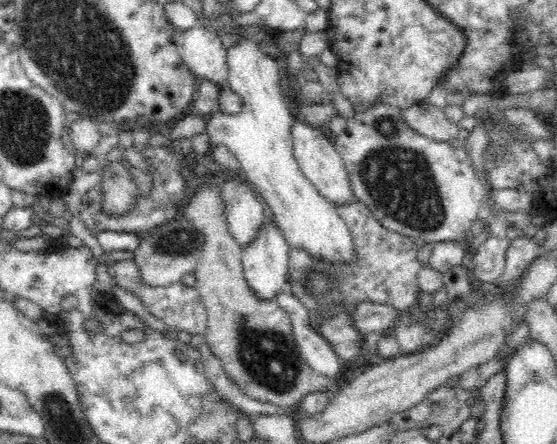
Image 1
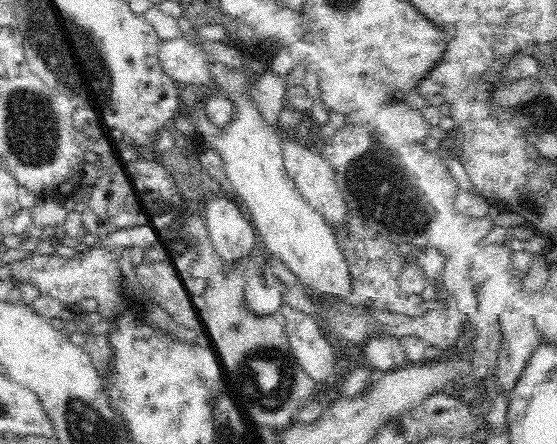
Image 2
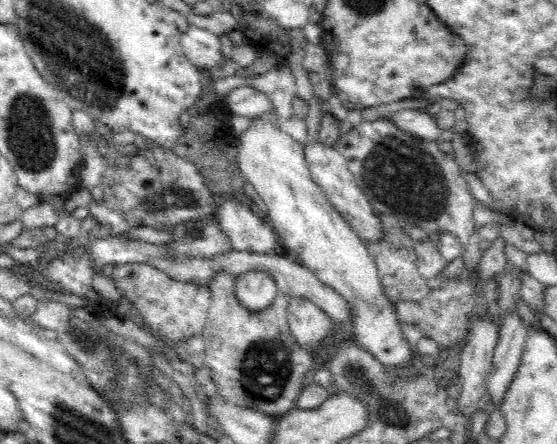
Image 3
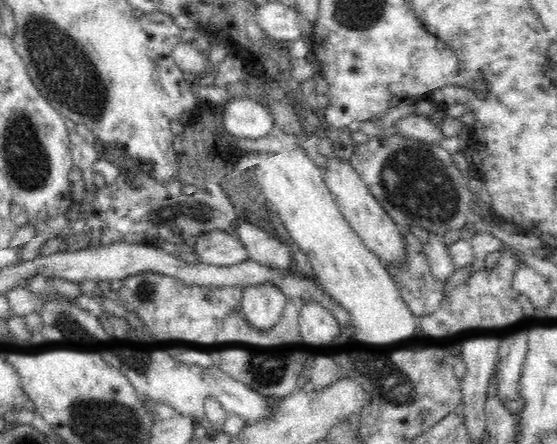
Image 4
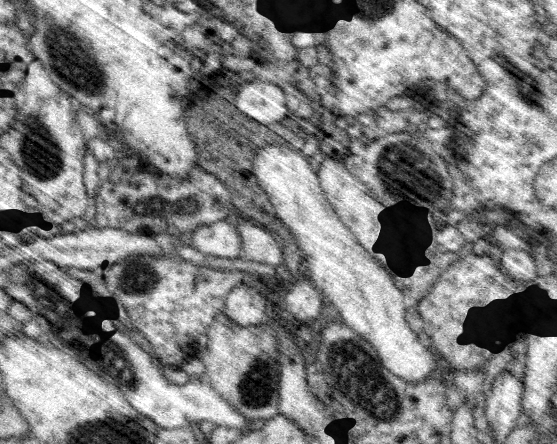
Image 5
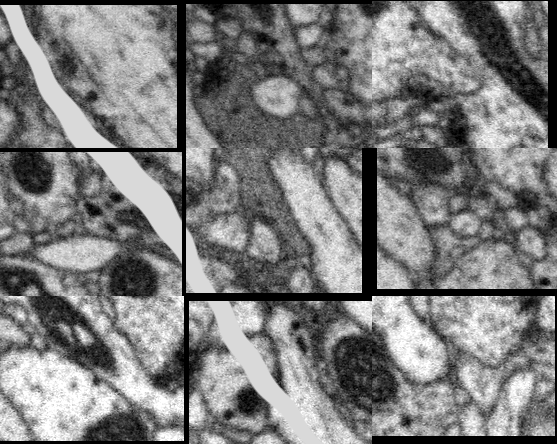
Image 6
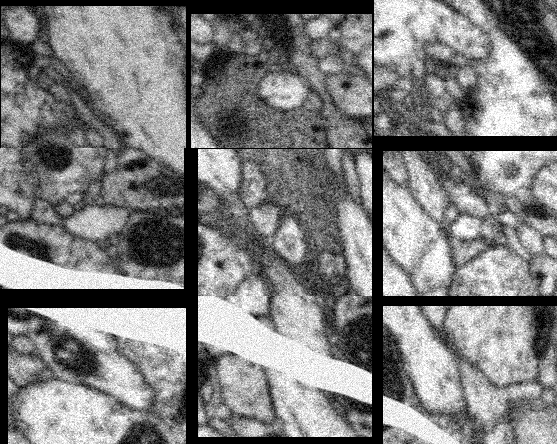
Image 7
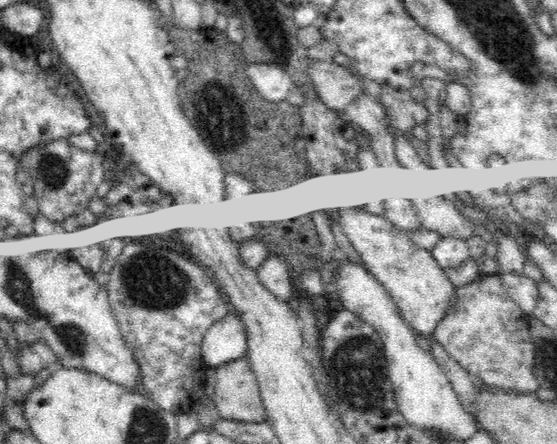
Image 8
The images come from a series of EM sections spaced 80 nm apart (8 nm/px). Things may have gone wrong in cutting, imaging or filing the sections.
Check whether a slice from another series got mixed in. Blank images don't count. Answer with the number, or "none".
none

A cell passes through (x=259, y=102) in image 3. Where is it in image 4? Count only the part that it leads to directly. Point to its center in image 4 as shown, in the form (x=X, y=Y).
(x=242, y=117)

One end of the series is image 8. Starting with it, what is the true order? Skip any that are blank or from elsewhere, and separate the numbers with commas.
8, 7, 6, 5, 4, 3, 2, 1

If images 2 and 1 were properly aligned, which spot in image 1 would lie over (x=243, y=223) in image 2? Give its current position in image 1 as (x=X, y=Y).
(x=257, y=215)

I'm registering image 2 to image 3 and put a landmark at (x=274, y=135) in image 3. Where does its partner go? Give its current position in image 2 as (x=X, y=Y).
(x=259, y=144)

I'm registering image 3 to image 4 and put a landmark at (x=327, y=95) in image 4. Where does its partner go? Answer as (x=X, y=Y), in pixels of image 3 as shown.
(x=336, y=81)

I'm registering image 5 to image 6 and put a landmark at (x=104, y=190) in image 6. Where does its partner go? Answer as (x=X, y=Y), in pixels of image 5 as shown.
(x=119, y=180)

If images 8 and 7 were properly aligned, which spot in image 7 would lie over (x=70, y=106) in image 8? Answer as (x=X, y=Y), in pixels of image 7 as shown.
(x=76, y=108)

